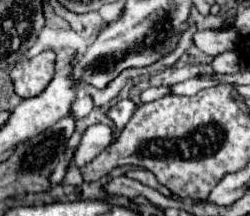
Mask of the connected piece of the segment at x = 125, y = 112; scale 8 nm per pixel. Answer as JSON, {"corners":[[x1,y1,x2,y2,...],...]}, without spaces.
{"corners":[[125,98,125,100,119,100,115,106,111,106,109,112,107,112,107,116,115,122,117,130,121,130,133,118,133,114,137,112,137,108,139,108,139,104,135,104,133,100]]}

